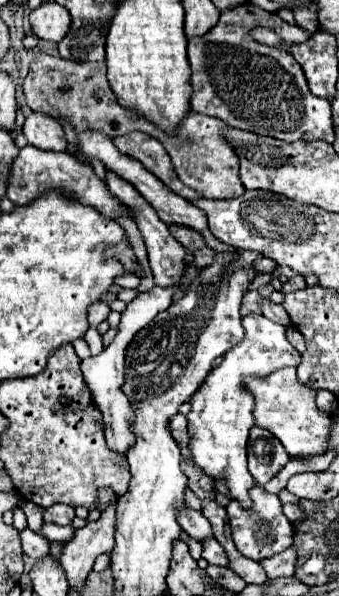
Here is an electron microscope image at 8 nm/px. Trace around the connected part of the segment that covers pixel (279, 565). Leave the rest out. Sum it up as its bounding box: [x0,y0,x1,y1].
[259,546,297,580]

